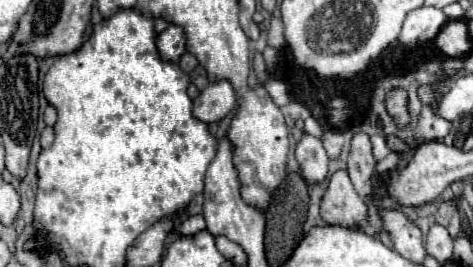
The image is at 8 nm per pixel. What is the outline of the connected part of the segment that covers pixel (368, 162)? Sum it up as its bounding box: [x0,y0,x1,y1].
[348,132,376,198]

